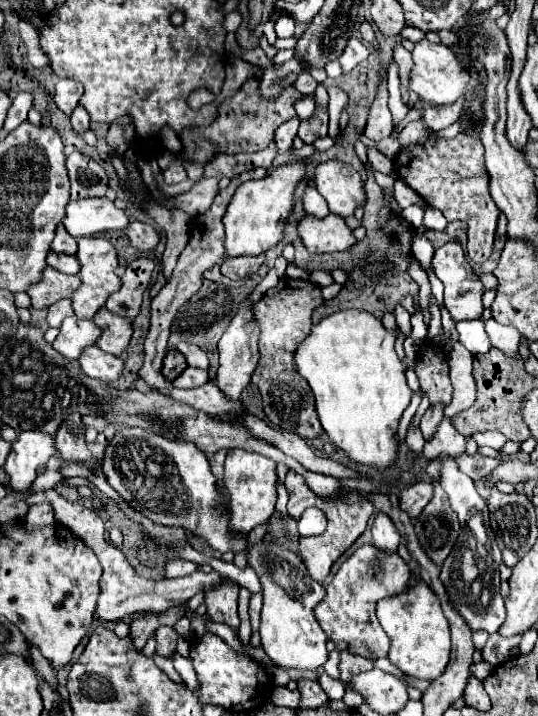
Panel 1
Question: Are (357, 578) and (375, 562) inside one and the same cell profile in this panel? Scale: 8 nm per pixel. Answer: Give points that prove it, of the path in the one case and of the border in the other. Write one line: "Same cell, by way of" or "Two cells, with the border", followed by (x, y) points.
Same cell, by way of (368, 574)

